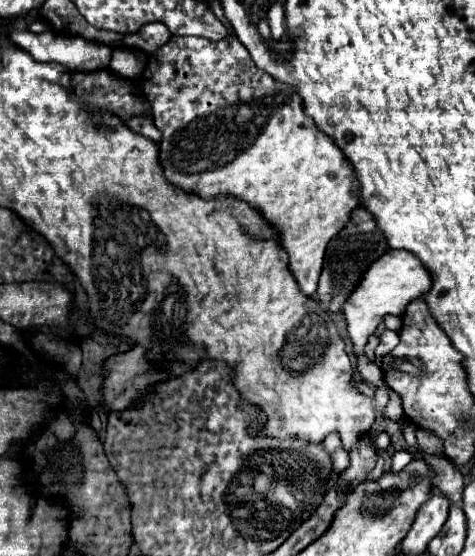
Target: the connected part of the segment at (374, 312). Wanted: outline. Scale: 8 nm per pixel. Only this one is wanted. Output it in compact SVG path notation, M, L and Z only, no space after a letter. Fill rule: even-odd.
M389 249L385 255L375 259L375 263L371 263L367 267L367 271L361 275L359 283L347 295L341 313L347 323L349 339L353 341L353 353L357 357L357 373L363 377L363 381L367 381L375 387L385 385L383 373L379 371L379 367L375 363L371 363L369 357L363 353L367 337L375 331L375 327L383 319L383 315L393 313L393 315L401 317L403 307L411 299L417 299L421 293L425 293L429 287L431 287L431 279L429 279L427 269L419 263L419 259L415 255L411 255L409 251L403 251L403 249Z

